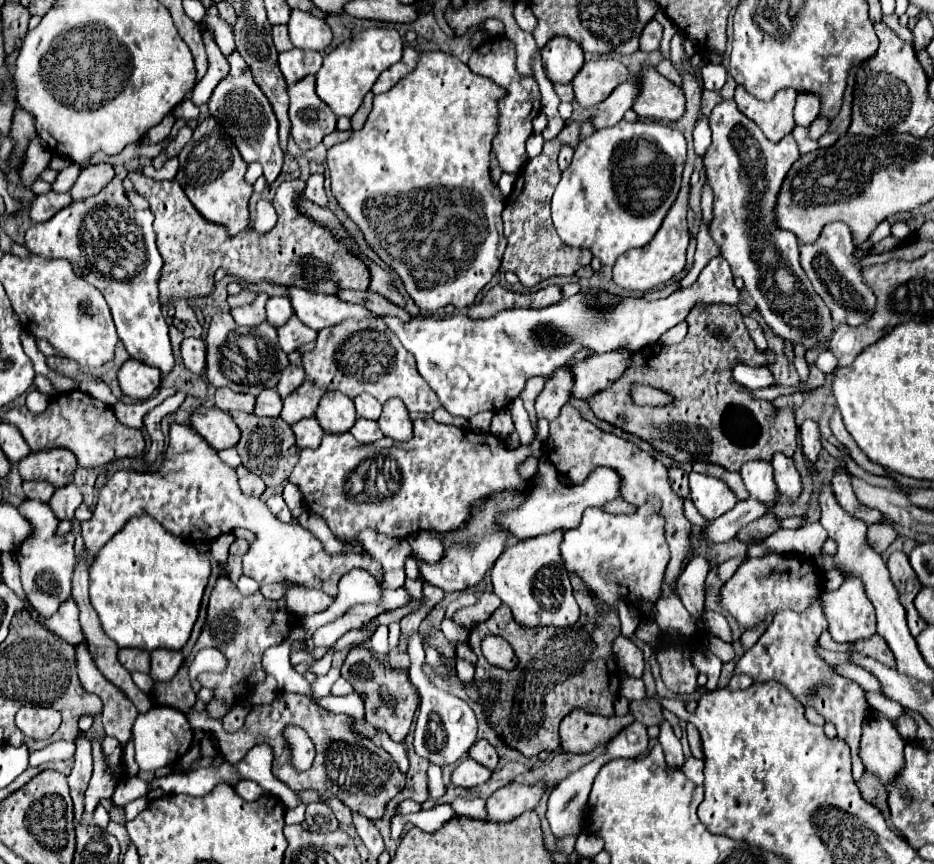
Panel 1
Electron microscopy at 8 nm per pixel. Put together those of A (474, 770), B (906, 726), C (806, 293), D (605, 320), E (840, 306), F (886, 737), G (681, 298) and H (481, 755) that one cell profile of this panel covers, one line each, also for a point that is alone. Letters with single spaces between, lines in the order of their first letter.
A
B
C
D G
E
F
H

